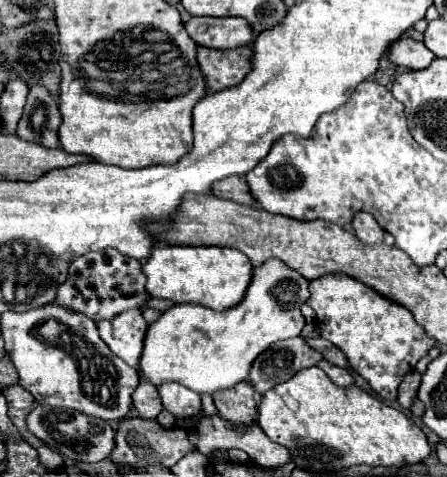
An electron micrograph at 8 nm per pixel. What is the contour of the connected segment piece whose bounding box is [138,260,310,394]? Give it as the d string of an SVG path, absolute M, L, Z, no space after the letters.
M268 260L262 266L254 268L250 286L242 298L240 304L216 312L212 308L204 308L202 304L176 304L170 310L166 310L154 324L148 326L146 338L144 338L144 352L140 358L140 374L144 380L152 382L154 386L160 386L164 382L180 382L186 388L198 392L198 394L214 394L218 390L226 390L236 386L238 382L248 378L250 366L270 344L278 340L296 338L300 330L304 328L304 316L300 312L300 306L308 302L308 280L298 274L296 270L288 268L280 260Z

